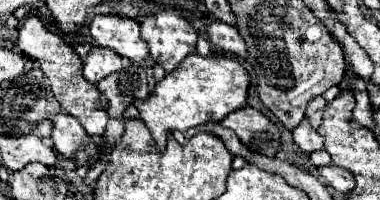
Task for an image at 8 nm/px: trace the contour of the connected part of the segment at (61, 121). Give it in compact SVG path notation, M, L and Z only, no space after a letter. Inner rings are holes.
M56 113L52 119L52 143L54 149L66 157L70 157L72 153L76 153L76 149L86 143L92 145L90 137L84 133L84 129L80 129L80 123L68 115L68 113Z

